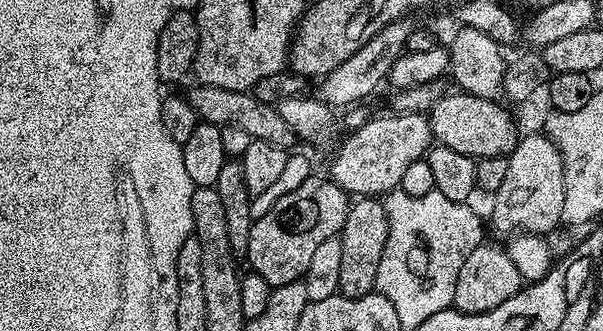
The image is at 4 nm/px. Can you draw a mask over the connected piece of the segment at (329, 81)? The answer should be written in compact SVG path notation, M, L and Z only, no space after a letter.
M405 17L383 27L373 39L362 45L362 49L358 49L358 53L354 53L354 57L346 57L346 61L342 61L338 69L319 80L320 88L314 91L315 98L321 99L333 109L348 109L353 105L360 105L367 95L372 95L379 89L380 82L383 84L387 80L394 61L406 50L406 37L410 37L413 26L413 20Z

